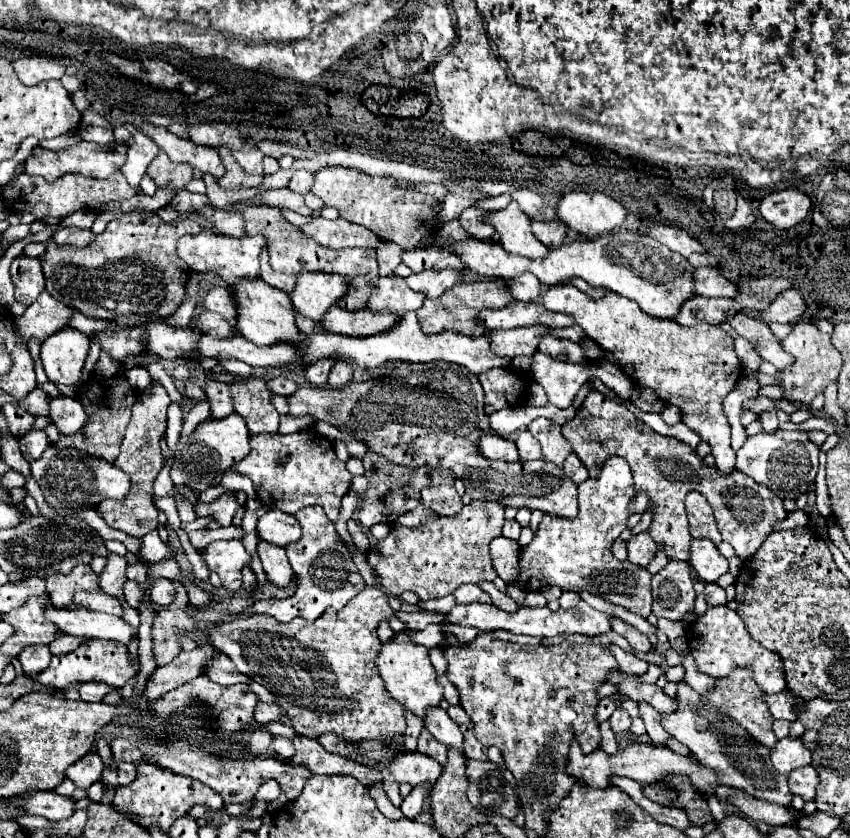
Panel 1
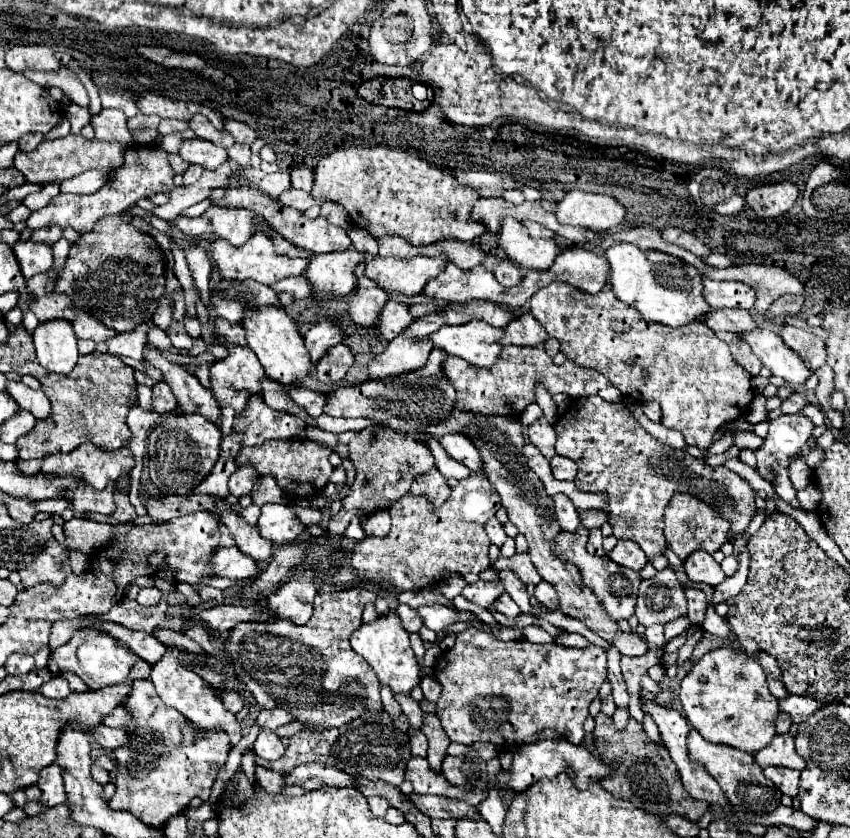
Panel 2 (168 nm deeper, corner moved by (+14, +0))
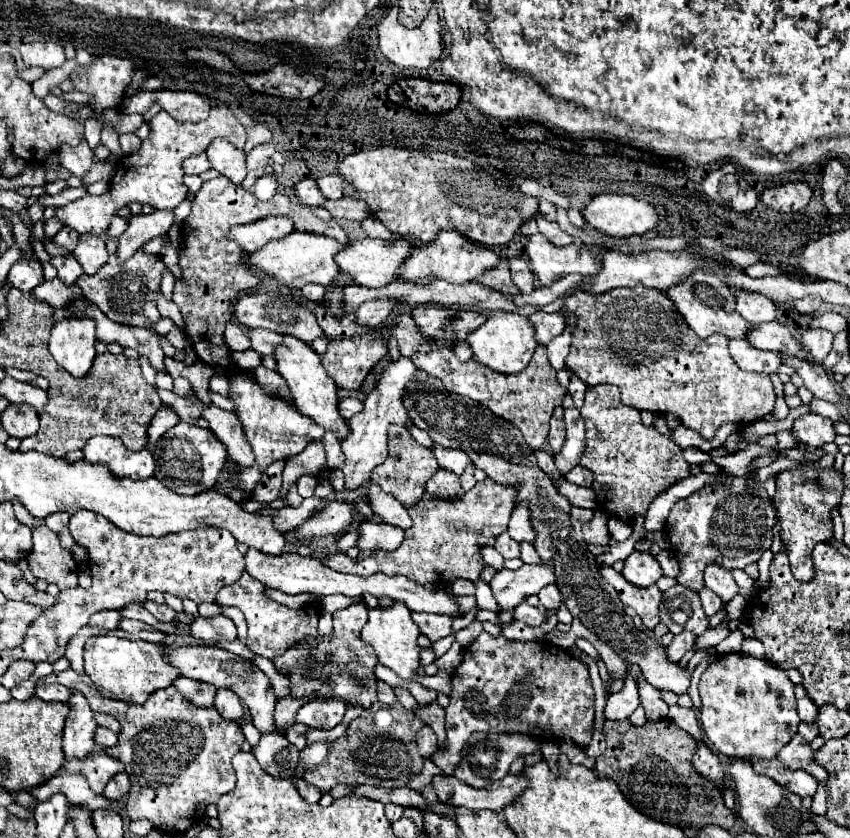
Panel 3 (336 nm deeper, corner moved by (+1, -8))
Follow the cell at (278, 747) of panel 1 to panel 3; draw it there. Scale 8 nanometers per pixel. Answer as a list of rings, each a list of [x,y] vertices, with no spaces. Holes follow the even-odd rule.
[[[261,734],[257,746],[251,748],[251,754],[275,778],[293,778],[299,750],[283,734]]]

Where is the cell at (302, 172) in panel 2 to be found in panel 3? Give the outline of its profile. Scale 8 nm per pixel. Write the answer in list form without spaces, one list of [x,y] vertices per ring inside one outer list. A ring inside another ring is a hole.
[[[331,174],[331,176],[323,176],[317,180],[319,184],[319,190],[323,192],[325,198],[343,198],[343,196],[353,196],[355,194],[355,188],[345,180],[341,178],[339,174]]]

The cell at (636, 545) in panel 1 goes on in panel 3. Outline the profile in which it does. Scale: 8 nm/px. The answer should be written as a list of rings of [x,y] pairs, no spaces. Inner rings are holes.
[[[633,552],[625,560],[623,576],[633,586],[647,588],[647,586],[655,584],[663,576],[663,570],[661,570],[659,562],[649,552]]]

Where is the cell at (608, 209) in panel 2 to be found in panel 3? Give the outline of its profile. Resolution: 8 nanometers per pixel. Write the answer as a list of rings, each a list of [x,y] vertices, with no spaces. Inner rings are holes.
[[[599,194],[583,210],[589,226],[613,236],[627,238],[633,234],[645,234],[659,224],[655,208],[631,194]]]

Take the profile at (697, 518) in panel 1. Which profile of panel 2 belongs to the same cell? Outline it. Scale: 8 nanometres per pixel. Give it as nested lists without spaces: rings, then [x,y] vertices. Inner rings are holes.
[[[674,494],[672,500],[668,502],[666,510],[664,510],[664,534],[666,534],[666,542],[670,544],[672,552],[678,554],[680,560],[684,560],[688,554],[692,554],[694,550],[706,550],[706,552],[716,552],[720,550],[720,546],[728,540],[728,522],[718,518],[718,512],[714,512],[710,506],[706,506],[704,502],[700,502],[698,498],[692,498],[690,494]]]

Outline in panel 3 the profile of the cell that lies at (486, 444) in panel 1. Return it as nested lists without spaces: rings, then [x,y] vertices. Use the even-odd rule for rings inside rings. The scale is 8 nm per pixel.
[[[437,444],[431,446],[431,450],[433,450],[433,454],[435,454],[439,466],[441,466],[441,468],[447,468],[447,470],[451,470],[451,472],[455,472],[457,476],[461,476],[463,470],[465,470],[465,466],[471,462],[471,460],[467,458],[467,454],[463,454],[463,450],[443,448],[443,446],[437,446]]]

